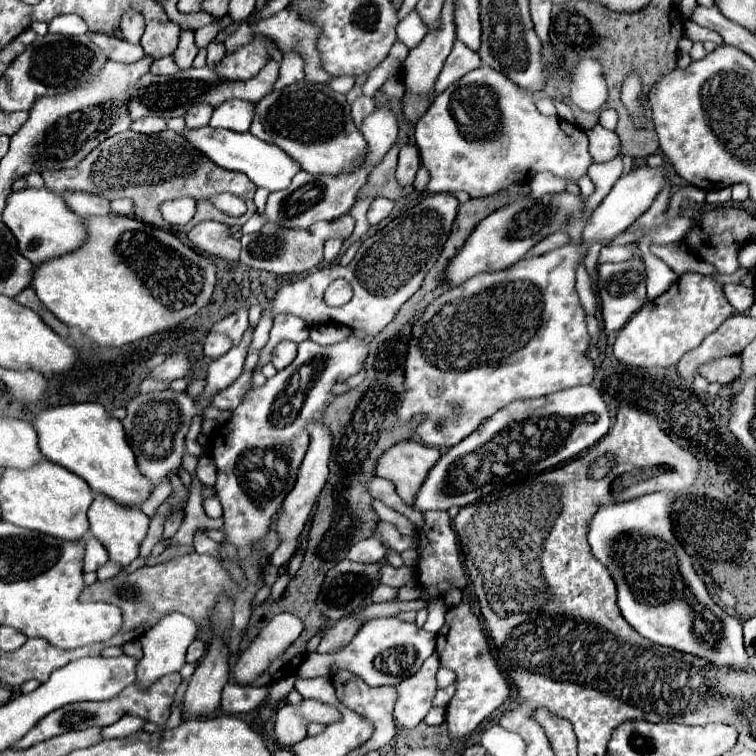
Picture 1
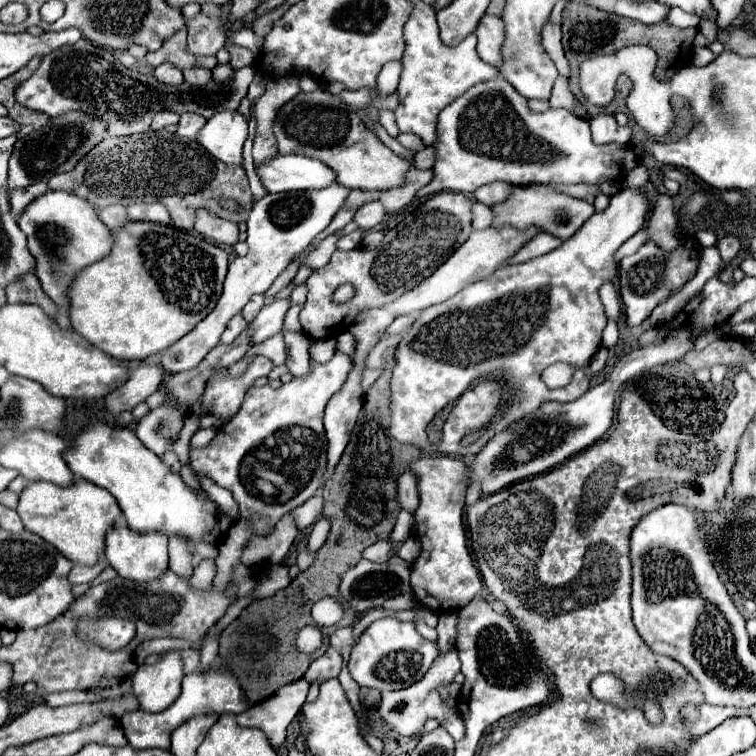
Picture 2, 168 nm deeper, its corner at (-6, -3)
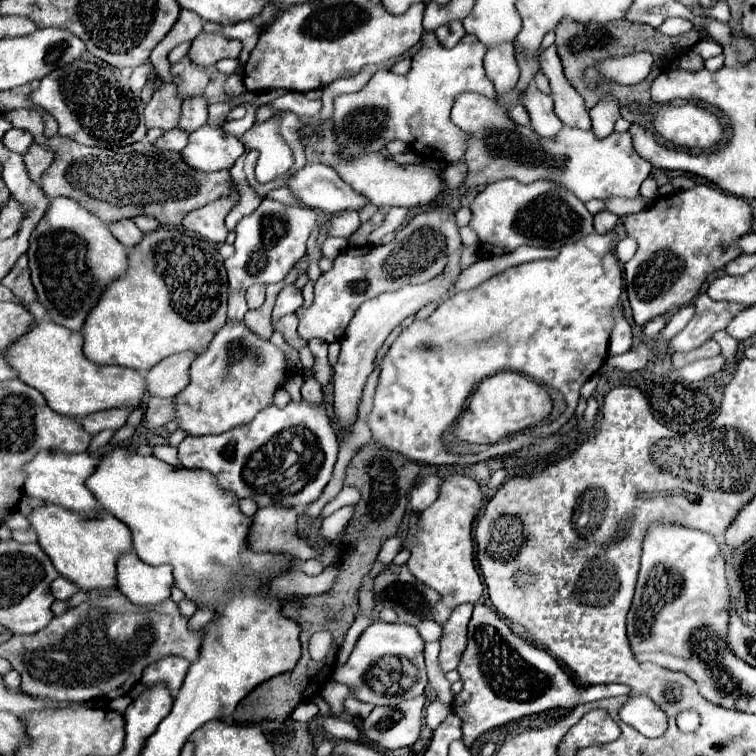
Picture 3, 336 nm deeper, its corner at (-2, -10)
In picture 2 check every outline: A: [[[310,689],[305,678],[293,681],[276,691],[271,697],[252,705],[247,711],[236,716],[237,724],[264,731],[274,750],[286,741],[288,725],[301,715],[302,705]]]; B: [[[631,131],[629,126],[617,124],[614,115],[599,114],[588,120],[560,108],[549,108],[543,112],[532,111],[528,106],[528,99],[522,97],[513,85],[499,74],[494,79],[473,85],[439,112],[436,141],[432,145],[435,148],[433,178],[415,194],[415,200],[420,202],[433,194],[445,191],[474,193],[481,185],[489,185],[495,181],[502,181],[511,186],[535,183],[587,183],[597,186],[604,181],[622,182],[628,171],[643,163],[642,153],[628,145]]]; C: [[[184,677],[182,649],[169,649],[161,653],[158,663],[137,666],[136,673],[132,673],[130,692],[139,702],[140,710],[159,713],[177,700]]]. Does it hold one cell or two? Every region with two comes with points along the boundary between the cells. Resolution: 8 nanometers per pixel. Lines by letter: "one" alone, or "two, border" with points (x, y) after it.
A: one
B: two, border (589, 120), (591, 140), (595, 144), (618, 143), (627, 145)
C: one

